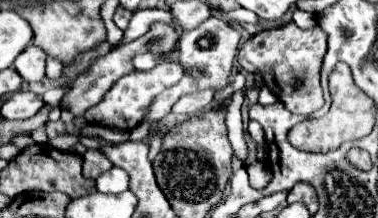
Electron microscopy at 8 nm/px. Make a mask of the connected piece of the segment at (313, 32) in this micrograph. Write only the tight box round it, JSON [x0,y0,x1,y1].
[237,23,327,115]

